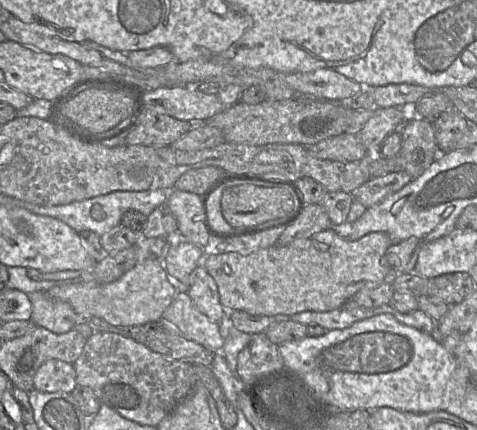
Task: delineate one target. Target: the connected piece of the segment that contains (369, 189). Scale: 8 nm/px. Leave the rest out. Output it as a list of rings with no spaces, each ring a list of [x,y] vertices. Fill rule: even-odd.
[[[404,171],[390,172],[382,176],[371,177],[351,193],[352,198],[359,201],[367,209],[399,191],[410,181],[410,175]]]

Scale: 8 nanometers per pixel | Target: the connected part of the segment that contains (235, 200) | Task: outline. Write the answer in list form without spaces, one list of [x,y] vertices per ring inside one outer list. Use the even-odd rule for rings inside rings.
[[[240,184],[227,187],[221,198],[221,212],[224,219],[232,227],[236,228],[235,233],[260,231],[262,228],[275,227],[276,225],[286,224],[286,221],[298,210],[298,199],[292,188],[286,185],[263,187],[253,184]]]

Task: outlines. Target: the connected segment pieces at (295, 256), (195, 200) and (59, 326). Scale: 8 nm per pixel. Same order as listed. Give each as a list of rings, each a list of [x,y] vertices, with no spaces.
[[[329,228],[320,231],[316,234],[313,234],[309,238],[296,240],[286,246],[279,246],[276,244],[269,248],[261,249],[250,254],[241,254],[237,252],[205,254],[201,265],[206,269],[208,274],[215,281],[219,292],[220,303],[228,312],[245,311],[252,315],[266,316],[292,315],[304,311],[327,312],[342,306],[345,302],[352,299],[360,289],[367,285],[378,285],[385,281],[391,281],[392,284],[393,275],[397,274],[393,273],[393,271],[387,265],[384,264],[385,252],[391,244],[392,240],[384,232],[372,232],[357,240],[349,240],[340,235],[337,231],[334,230],[334,228]]]
[[[173,189],[169,192],[166,207],[176,218],[177,236],[204,249],[209,233],[204,223],[200,196]]]
[[[47,291],[28,294],[32,304],[31,321],[37,327],[43,327],[55,334],[63,334],[75,328],[79,316],[72,306],[51,297]]]

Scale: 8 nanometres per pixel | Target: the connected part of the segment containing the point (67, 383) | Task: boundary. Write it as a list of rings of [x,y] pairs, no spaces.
[[[49,359],[37,370],[33,378],[34,389],[42,392],[68,392],[76,387],[76,371],[73,364]]]

